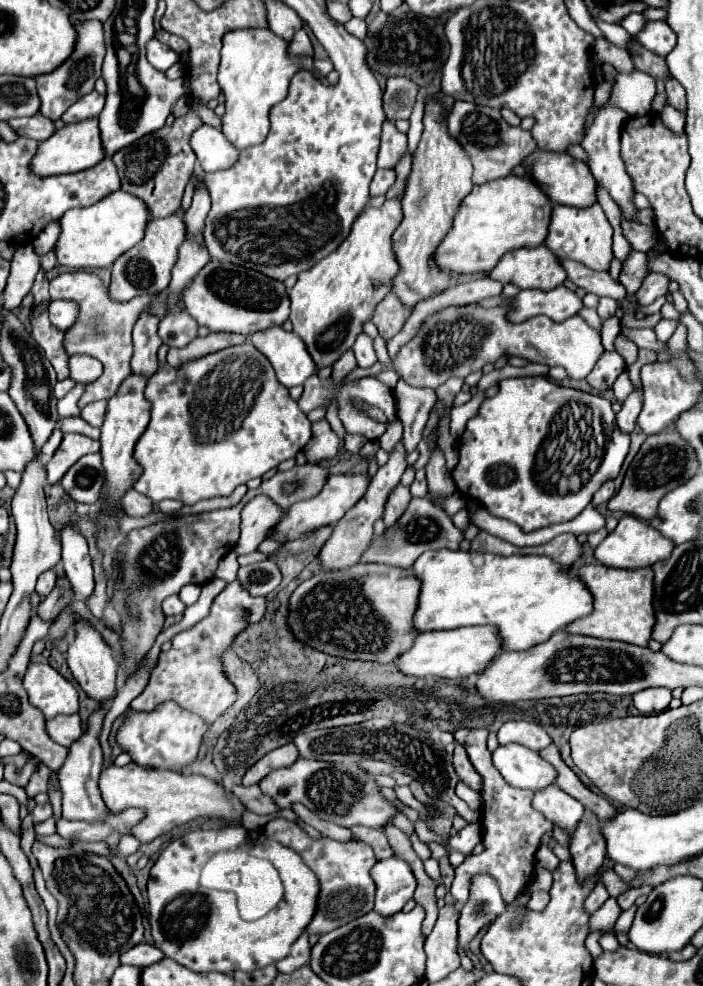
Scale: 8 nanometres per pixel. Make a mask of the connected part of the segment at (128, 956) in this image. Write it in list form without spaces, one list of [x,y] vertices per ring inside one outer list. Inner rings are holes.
[[[141,942],[137,946],[133,946],[129,952],[121,954],[121,964],[123,962],[159,962],[163,960],[165,954],[161,950],[157,950],[155,944],[147,944],[147,942]]]

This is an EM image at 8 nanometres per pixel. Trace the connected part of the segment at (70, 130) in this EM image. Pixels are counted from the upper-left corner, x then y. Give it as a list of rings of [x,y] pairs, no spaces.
[[[97,118],[83,120],[81,124],[65,124],[57,130],[57,134],[49,136],[49,140],[39,144],[39,150],[33,158],[33,172],[39,176],[57,176],[57,174],[73,174],[87,168],[93,168],[105,158],[105,150],[99,136]]]

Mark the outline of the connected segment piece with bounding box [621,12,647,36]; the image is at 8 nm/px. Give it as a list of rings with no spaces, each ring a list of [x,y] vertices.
[[[631,12],[631,14],[627,14],[623,20],[621,20],[621,26],[631,34],[631,36],[635,36],[635,32],[641,28],[641,26],[645,26],[645,18],[641,16],[641,14],[637,14],[637,12]]]

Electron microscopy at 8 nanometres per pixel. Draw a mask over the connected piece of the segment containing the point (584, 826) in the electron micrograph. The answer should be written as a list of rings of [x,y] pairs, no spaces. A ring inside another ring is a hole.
[[[593,812],[583,816],[577,824],[569,852],[573,856],[573,864],[577,870],[577,878],[585,880],[585,876],[593,876],[605,860],[605,838],[601,836],[601,822]]]

